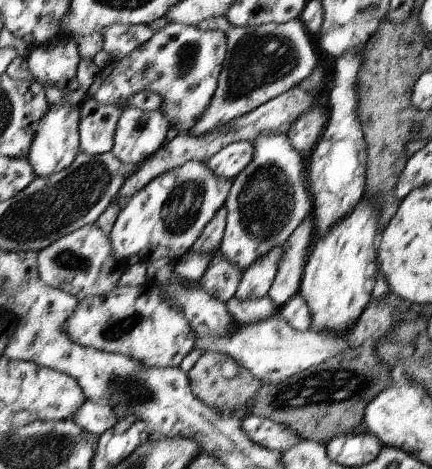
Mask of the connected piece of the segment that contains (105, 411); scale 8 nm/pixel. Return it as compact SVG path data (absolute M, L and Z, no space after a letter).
M94 399L86 400L76 411L73 420L82 427L83 431L90 431L92 435L98 436L118 423L114 409L108 403L96 403Z

